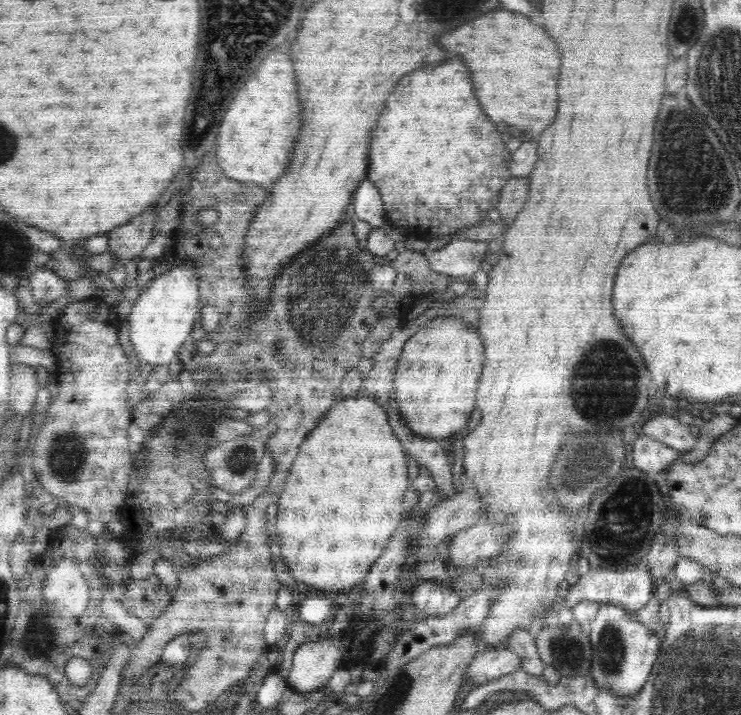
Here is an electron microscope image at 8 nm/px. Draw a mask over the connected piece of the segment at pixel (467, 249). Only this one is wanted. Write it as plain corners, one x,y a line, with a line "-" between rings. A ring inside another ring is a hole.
452,240
445,247
424,254
433,271
450,274
455,278
475,276
482,261
489,258
488,242
474,240

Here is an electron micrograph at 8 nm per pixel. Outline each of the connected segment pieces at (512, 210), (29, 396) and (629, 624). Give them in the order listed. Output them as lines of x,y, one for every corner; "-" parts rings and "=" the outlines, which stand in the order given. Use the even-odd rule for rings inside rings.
530,177
511,178
501,190
497,209
500,213
500,223
506,227
511,224
515,216
522,210
524,198
529,192
530,179
=
11,363
11,391
8,403
11,413
25,416
32,411
36,402
36,393
40,385
36,368
22,363
=
601,604
587,627
594,658
589,674
598,688
609,688
618,696
634,696
644,688
658,657
662,636
642,624
634,611
615,604

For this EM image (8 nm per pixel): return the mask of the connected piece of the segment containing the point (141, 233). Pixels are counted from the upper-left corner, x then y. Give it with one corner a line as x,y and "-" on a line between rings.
149,207
126,224
107,233
108,248
118,259
132,259
139,256
153,237
154,221
158,210

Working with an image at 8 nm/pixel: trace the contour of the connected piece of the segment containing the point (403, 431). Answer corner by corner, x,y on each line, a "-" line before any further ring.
390,400
390,408
392,408
392,412
388,414
390,426
392,426
393,433
400,441
406,454
414,458
420,467
425,466
429,470
440,491
452,496
451,456
444,451
438,441
424,439
422,436
414,436
414,432
410,432
406,425
398,420
400,416
396,412
392,400

